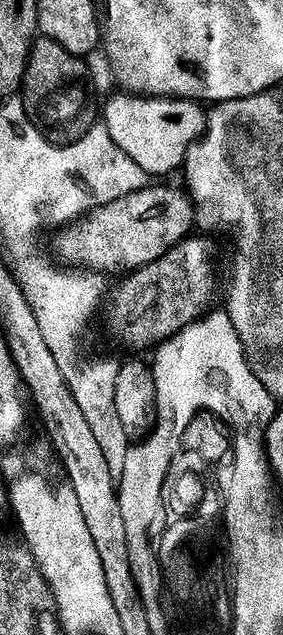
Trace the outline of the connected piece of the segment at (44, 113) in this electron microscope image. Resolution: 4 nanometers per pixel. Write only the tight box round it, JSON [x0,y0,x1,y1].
[22,36,98,143]

